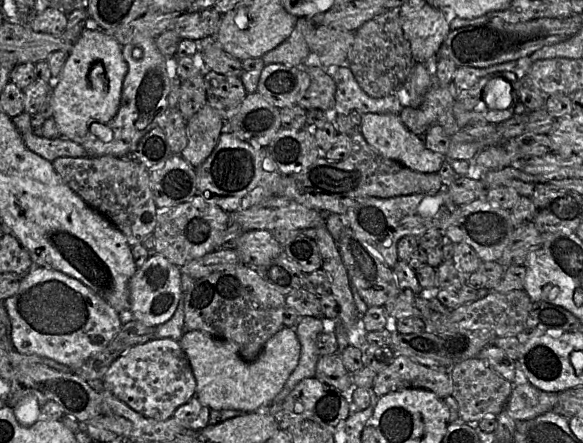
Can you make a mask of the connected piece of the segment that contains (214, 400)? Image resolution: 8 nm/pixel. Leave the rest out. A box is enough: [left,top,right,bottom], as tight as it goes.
[179,326,301,413]

